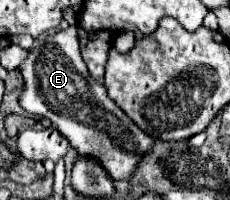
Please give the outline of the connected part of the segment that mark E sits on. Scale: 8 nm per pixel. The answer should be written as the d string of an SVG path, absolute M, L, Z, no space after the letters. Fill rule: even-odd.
M76 26L58 30L42 44L36 44L26 62L20 64L20 70L26 82L20 104L26 112L48 118L70 140L78 154L100 158L114 180L132 180L140 160L152 150L156 140L136 128L136 124L108 98L104 84L88 74L78 50Z

